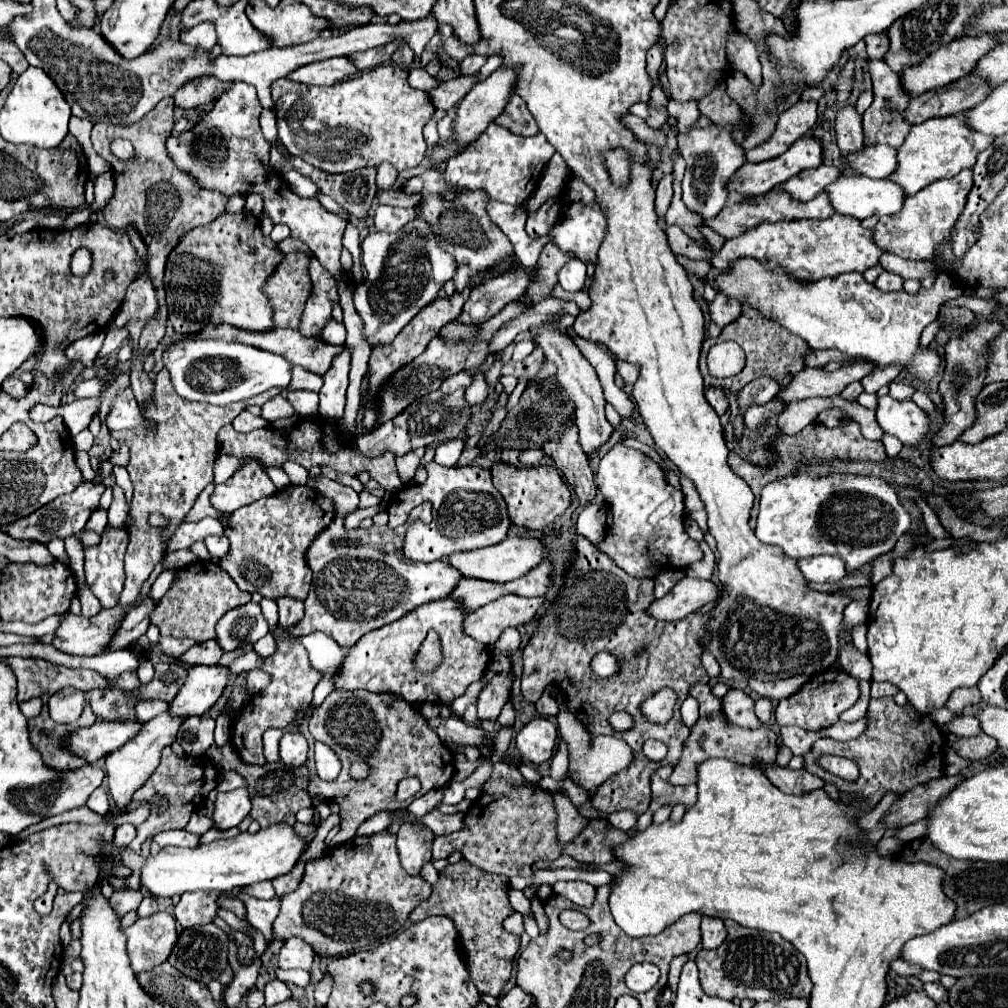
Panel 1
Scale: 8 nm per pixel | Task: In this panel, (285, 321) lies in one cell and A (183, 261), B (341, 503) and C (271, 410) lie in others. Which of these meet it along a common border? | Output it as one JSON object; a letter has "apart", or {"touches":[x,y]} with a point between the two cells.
{"A":{"touches":[266,296]},"B":"apart","C":"apart"}

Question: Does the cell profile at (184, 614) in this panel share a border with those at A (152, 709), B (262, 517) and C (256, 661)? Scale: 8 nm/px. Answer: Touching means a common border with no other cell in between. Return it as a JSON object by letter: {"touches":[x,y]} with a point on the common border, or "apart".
{"A":"apart","B":{"touches":[234,580]},"C":"apart"}

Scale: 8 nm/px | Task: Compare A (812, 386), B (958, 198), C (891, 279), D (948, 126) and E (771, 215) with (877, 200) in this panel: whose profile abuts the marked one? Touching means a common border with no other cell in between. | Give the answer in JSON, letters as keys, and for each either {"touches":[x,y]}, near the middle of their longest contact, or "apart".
{"A":"apart","B":{"touches":[897,211]},"C":"apart","D":{"touches":[900,185]},"E":{"touches":[830,201]}}

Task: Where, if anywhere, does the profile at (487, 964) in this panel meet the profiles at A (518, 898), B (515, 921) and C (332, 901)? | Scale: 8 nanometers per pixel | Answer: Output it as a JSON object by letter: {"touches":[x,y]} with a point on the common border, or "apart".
{"A":{"touches":[508,899]},"B":{"touches":[505,928]},"C":{"touches":[419,903]}}

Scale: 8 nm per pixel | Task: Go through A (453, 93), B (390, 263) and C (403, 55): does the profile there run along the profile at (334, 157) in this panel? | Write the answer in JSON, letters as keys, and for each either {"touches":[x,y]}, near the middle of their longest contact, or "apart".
{"A":{"touches":[431,100]},"B":"apart","C":{"touches":[399,65]}}

